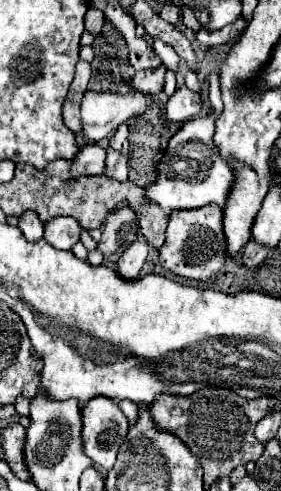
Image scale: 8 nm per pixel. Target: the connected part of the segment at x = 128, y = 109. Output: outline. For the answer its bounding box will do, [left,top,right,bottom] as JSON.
[82,90,150,142]

